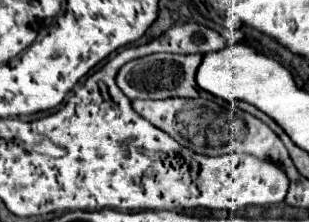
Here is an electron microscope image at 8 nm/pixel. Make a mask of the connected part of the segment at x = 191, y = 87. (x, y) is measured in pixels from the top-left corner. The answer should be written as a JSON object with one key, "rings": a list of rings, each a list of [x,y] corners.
{"rings":[[[152,54],[124,64],[116,76],[120,90],[130,100],[164,100],[164,98],[198,98],[202,90],[196,84],[196,70],[202,62],[200,54]]]}

